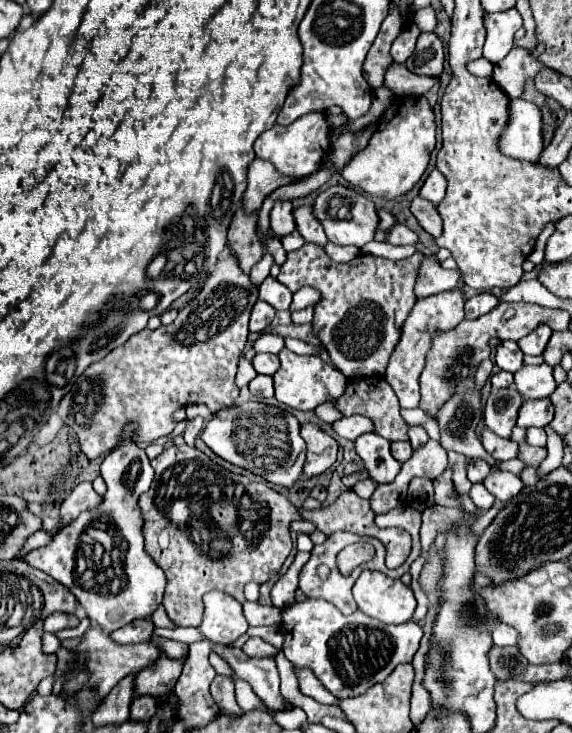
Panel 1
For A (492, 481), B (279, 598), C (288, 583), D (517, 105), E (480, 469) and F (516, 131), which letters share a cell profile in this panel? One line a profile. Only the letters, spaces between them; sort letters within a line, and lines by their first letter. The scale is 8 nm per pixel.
A
B C
D F
E

